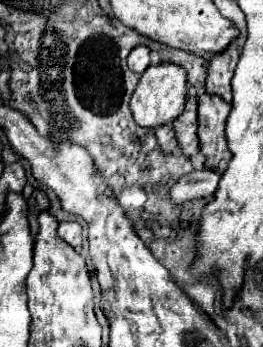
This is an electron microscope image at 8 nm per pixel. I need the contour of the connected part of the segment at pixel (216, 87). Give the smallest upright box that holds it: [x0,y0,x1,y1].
[206,43,240,101]

